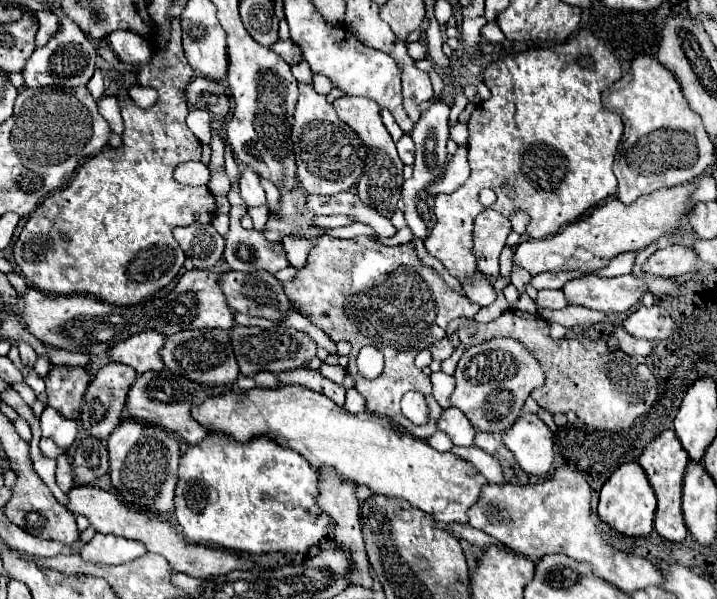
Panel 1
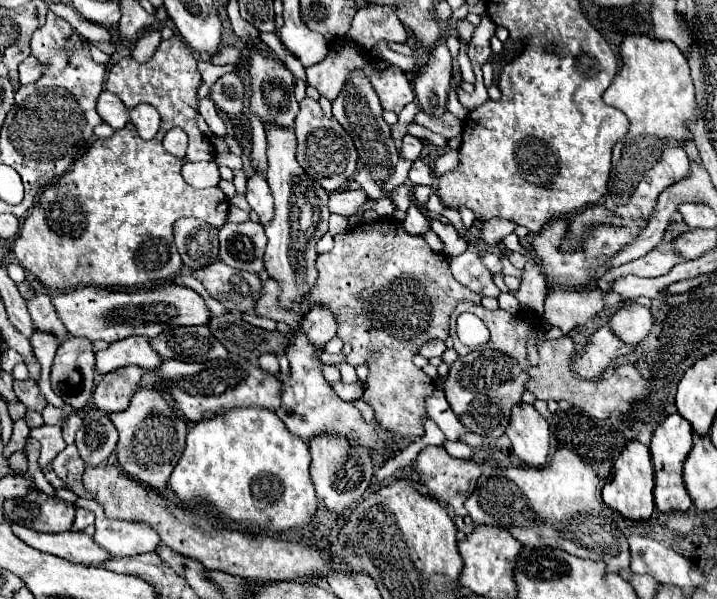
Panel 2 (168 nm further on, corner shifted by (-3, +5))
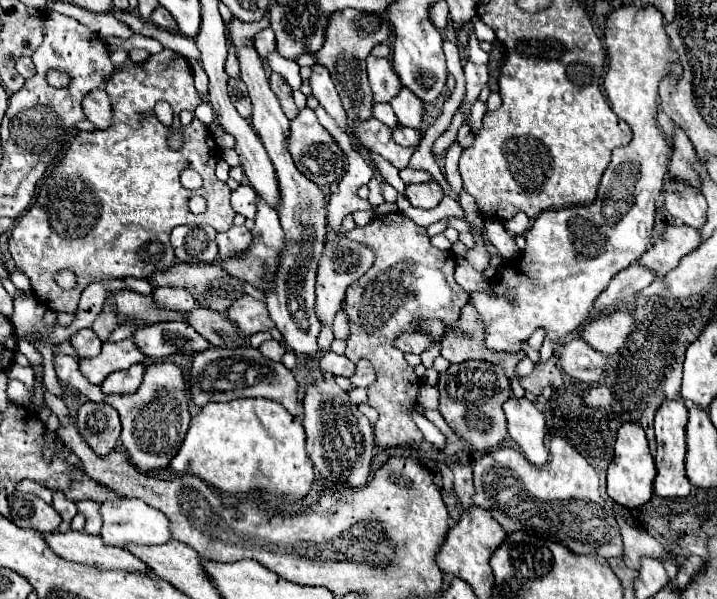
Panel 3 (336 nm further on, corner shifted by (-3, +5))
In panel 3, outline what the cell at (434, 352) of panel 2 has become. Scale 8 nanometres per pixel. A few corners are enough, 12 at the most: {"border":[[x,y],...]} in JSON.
{"border":[[403,333],[393,341],[403,353],[423,353],[431,347],[421,333]]}

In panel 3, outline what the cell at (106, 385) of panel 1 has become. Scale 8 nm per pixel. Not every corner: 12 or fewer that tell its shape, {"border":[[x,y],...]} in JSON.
{"border":[[143,363],[107,375],[101,389],[133,393],[141,385]]}

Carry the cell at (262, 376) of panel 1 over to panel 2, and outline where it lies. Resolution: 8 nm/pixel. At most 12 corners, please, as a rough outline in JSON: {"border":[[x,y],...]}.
{"border":[[271,353],[259,357],[259,367],[279,375],[277,357]]}

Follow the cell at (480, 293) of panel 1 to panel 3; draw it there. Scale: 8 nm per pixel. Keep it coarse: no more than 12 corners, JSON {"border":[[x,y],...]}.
{"border":[[465,259],[457,261],[455,279],[467,293],[489,287],[489,279]]}

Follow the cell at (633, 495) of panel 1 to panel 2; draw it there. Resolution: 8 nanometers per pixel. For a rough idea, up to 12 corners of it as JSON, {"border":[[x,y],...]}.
{"border":[[625,445],[603,487],[605,505],[631,521],[655,509],[649,449]]}

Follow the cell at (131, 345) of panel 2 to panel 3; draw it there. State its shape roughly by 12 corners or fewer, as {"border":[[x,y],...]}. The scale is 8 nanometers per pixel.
{"border":[[131,339],[103,343],[97,357],[79,359],[93,385],[109,373],[129,369],[145,355]]}

